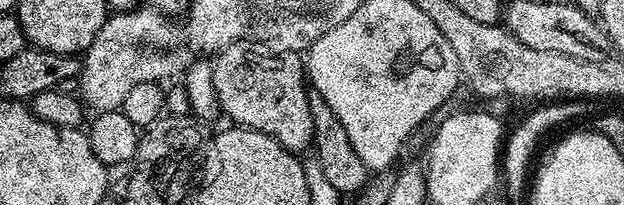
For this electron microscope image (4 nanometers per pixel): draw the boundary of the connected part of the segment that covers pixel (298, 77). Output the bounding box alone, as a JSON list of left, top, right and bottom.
[211,41,314,155]

